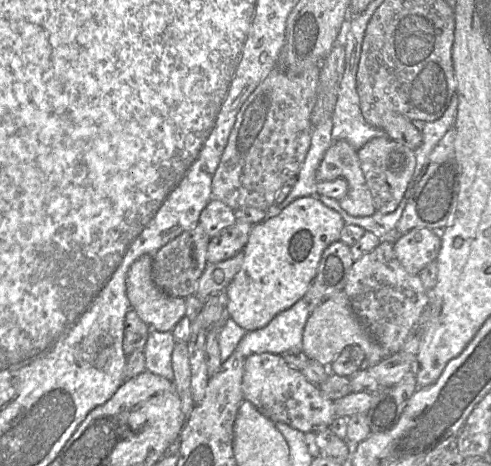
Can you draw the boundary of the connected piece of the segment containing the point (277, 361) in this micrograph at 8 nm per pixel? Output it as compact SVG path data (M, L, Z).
M260 353L245 357L241 389L244 400L249 401L264 417L273 423L283 422L303 433L324 430L336 418L334 401L323 396L318 385L309 382L299 370L288 366L281 355Z

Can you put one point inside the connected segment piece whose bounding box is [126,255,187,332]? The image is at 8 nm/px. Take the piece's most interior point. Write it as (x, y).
(160, 312)

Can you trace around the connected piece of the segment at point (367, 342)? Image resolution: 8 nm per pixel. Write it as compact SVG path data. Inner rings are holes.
M344 291L324 299L310 313L302 336L302 352L310 359L328 367L347 346L357 345L365 354L368 367L376 365L385 358L385 352L372 338L354 313L349 298Z

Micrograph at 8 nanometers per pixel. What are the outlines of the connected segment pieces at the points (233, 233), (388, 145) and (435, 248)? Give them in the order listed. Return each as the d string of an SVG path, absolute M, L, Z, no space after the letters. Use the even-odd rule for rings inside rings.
M236 221L234 225L211 238L207 246L206 262L222 262L242 251L248 241L251 226L247 222Z
M387 136L374 137L357 150L360 166L377 212L388 214L400 203L415 168L414 150Z
M413 228L400 234L393 243L395 256L413 275L418 275L426 265L436 260L440 247L441 237L428 228Z

